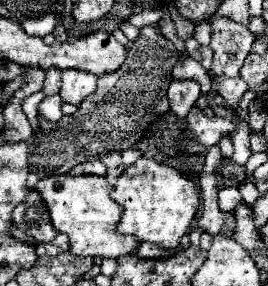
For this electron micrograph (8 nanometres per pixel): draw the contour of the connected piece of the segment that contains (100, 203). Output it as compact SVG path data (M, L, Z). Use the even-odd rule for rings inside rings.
M47 176L37 182L39 194L45 198L45 204L51 214L51 222L57 232L63 232L71 240L69 252L75 256L101 256L101 258L121 258L133 254L139 246L139 240L133 236L123 236L115 228L121 220L123 208L111 198L111 184L103 176Z

